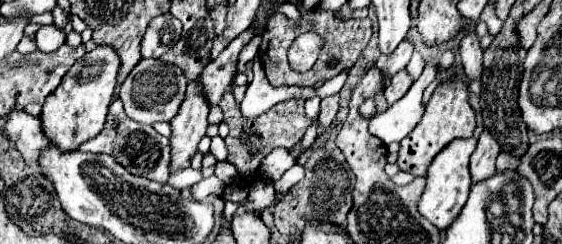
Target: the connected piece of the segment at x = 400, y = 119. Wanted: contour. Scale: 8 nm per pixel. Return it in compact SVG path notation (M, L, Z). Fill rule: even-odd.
M431 61L425 65L421 77L411 85L407 95L399 99L399 103L393 103L385 113L375 115L371 119L369 131L375 133L375 137L379 135L379 139L383 139L385 145L407 137L423 117L423 111L425 111L423 91L433 79L435 79L435 63Z

